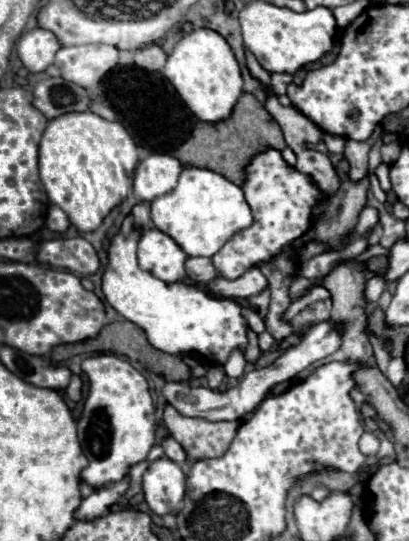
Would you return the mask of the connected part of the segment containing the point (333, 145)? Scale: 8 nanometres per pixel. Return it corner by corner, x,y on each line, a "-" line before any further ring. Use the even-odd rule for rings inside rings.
324,133
324,143
326,143
326,147
328,147
328,151
330,151
330,153
342,153
346,139
344,139
344,137
340,137
340,135

